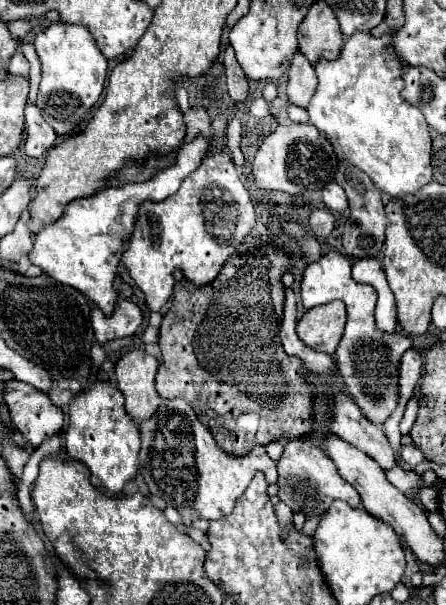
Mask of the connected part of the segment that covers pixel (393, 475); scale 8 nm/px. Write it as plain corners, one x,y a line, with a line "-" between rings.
400,466
388,470
388,480
390,480
392,484
396,484
402,492
410,492
412,488
424,486
422,474
414,472
414,470
404,470
404,468
400,468

